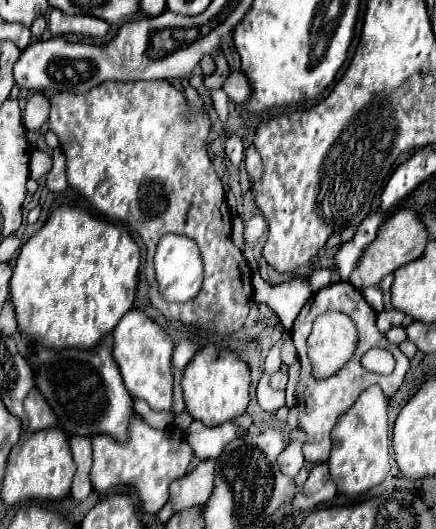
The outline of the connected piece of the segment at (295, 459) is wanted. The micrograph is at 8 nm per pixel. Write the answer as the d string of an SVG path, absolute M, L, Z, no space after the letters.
M291 441L283 453L279 455L279 469L289 475L289 477L295 477L299 473L299 469L305 465L305 457L303 457L303 443L301 441Z

